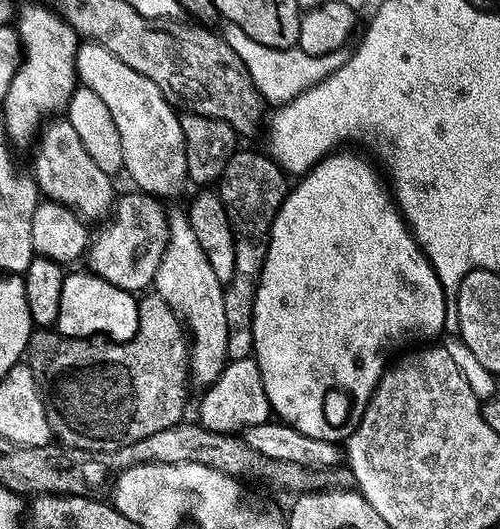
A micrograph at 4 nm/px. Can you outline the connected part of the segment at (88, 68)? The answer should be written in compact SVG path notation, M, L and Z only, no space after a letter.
M89 40L79 45L76 68L79 83L92 88L92 92L104 100L108 112L112 112L112 120L120 132L124 170L138 185L135 187L143 194L163 196L174 194L182 185L187 185L186 141L182 120L179 111L174 111L177 109L162 90L156 88L148 76L140 76L136 68L128 68L124 60L116 60L108 48Z

